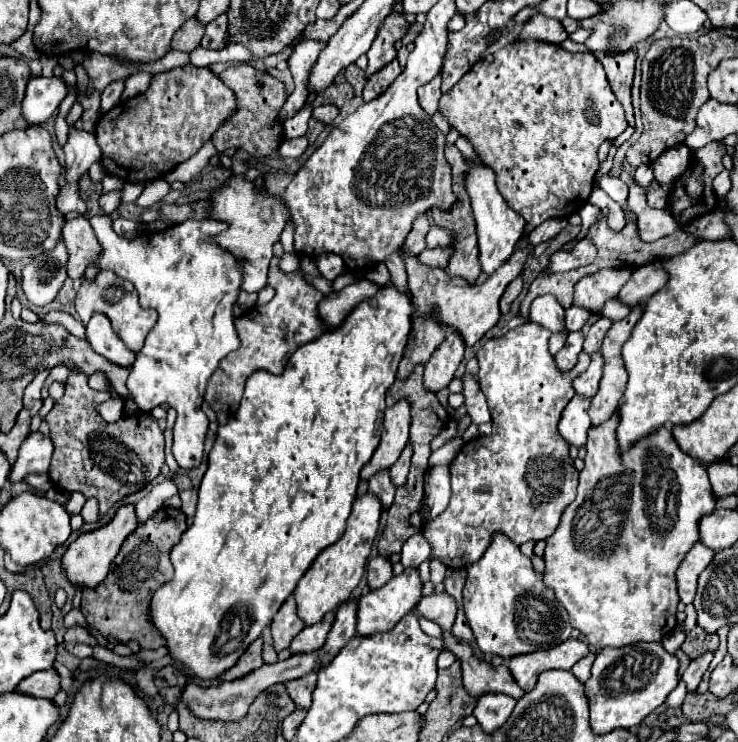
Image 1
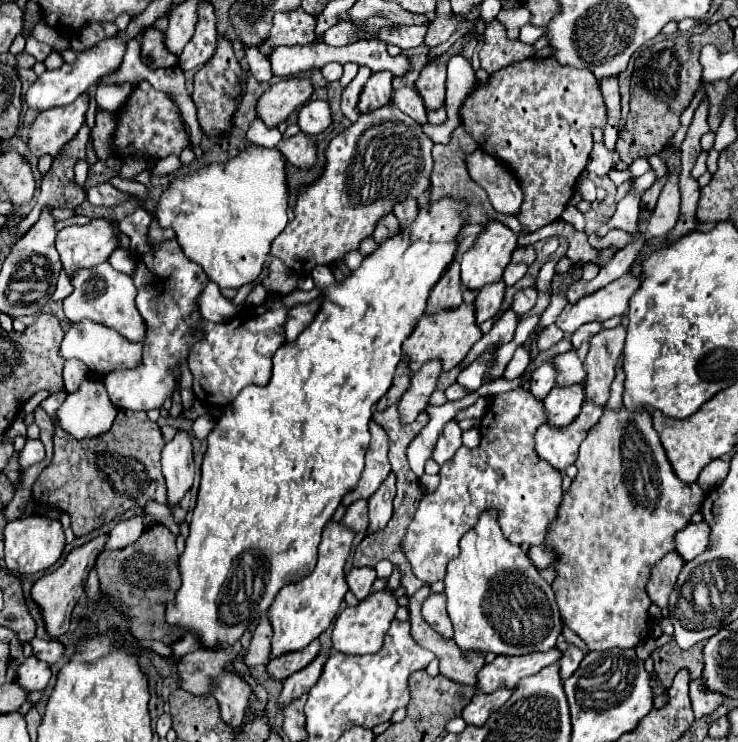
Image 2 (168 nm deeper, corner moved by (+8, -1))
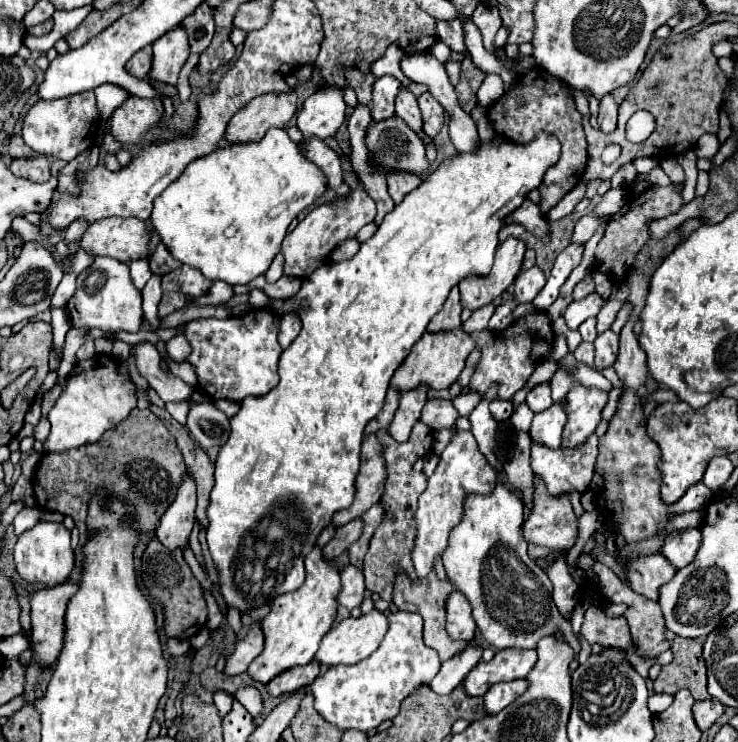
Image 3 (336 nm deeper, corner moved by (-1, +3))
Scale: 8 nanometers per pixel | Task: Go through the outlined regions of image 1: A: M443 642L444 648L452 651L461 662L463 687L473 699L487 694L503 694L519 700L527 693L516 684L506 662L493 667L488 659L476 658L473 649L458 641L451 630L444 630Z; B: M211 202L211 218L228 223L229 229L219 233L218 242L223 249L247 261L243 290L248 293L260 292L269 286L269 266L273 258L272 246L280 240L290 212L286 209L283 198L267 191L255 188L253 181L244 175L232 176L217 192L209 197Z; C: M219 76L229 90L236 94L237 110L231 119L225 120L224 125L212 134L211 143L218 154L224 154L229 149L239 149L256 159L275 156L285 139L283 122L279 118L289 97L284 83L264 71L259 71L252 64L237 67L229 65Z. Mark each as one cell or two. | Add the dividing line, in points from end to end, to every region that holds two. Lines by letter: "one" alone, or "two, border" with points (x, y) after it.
A: one
B: one
C: one

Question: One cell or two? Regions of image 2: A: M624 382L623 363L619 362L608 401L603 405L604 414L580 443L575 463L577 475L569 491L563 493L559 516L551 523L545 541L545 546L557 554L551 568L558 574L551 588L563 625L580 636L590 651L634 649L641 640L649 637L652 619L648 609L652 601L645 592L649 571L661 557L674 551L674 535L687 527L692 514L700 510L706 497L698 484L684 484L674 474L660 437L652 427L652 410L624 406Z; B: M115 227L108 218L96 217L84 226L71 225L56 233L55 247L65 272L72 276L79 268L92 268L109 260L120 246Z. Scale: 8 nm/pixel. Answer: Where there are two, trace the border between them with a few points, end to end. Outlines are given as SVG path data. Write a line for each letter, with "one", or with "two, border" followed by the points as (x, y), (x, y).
A: one
B: one

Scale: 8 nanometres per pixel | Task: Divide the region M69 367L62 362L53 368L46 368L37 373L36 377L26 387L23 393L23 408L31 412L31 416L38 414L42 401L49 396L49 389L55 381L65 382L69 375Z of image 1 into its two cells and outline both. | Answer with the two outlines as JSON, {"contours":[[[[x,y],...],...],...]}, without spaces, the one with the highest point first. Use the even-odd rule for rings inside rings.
{"contours":[[[[62,362],[55,365],[55,367],[51,368],[50,375],[48,375],[48,378],[46,379],[44,386],[42,386],[41,397],[43,400],[47,399],[47,397],[49,396],[48,391],[52,383],[54,383],[55,381],[65,382],[65,380],[67,380],[69,372],[69,367],[64,365]]],[[[51,368],[43,369],[37,373],[36,377],[31,381],[31,383],[26,387],[23,393],[23,408],[27,408],[31,412],[31,416],[38,414],[40,407],[42,407],[42,386],[48,375],[50,375]]]]}

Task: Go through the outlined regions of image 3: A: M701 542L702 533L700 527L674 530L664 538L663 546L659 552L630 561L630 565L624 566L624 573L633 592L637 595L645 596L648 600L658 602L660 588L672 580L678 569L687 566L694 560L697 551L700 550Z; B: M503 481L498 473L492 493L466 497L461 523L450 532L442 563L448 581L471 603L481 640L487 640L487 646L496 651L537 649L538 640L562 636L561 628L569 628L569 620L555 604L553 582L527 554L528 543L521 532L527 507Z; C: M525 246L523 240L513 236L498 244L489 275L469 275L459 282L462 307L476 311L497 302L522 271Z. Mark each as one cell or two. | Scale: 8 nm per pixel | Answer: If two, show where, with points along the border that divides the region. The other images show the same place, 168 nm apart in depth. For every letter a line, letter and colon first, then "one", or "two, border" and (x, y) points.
A: two, border (660, 551), (670, 563), (678, 568)
B: one
C: one

